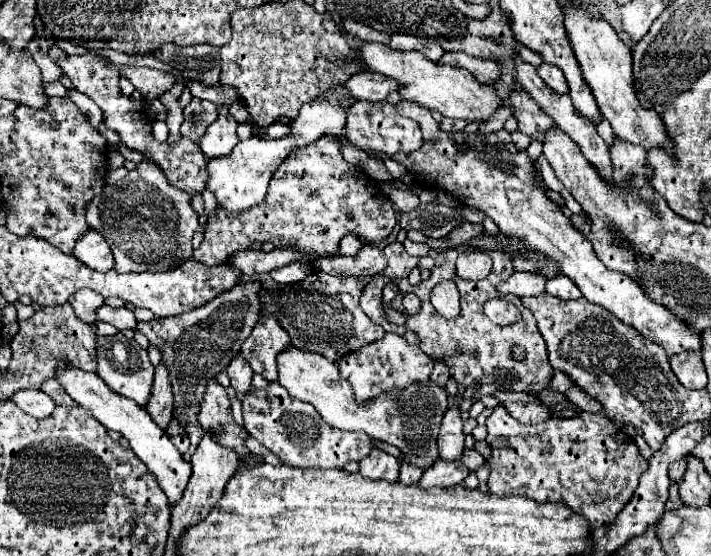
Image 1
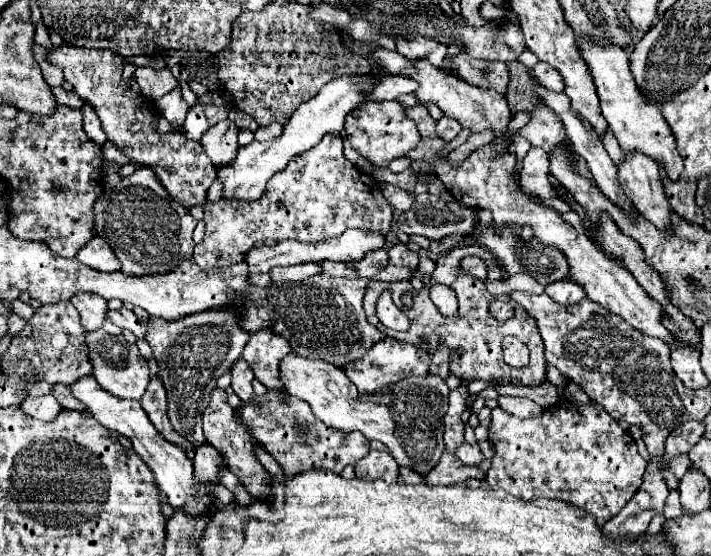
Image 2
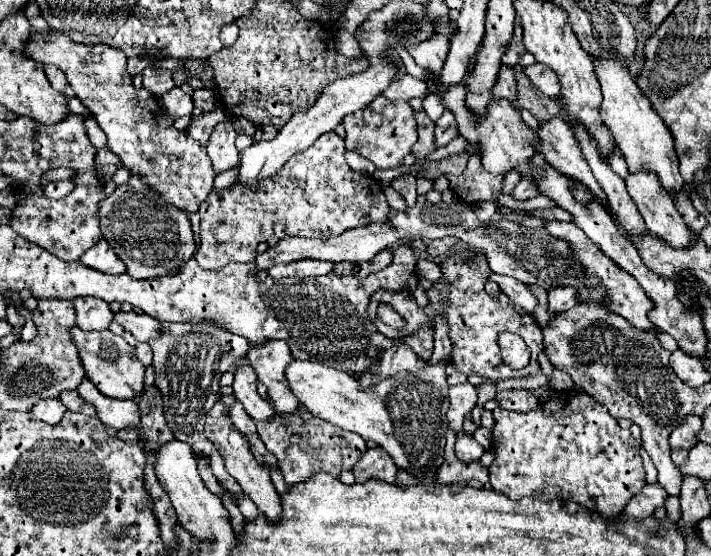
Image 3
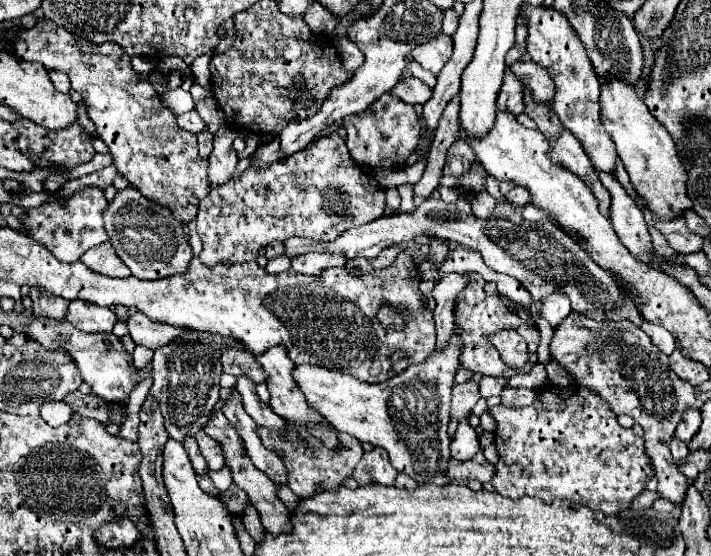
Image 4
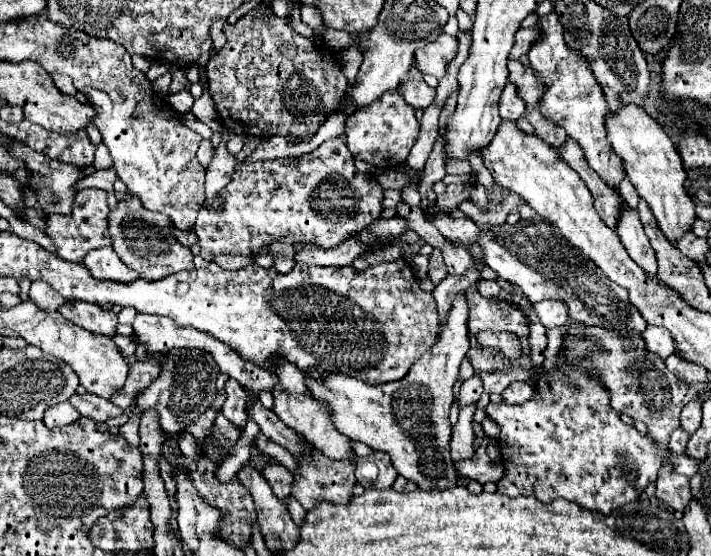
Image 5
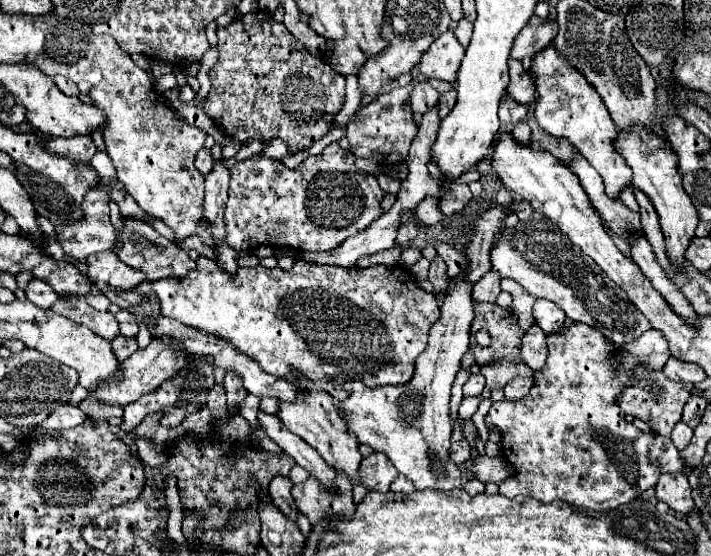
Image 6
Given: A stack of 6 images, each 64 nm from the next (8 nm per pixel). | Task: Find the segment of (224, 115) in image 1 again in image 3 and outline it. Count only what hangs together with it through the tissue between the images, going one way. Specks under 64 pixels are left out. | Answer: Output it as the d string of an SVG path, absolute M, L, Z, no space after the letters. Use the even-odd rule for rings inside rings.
M220 122L212 130L210 140L206 144L206 152L212 160L212 166L214 166L216 174L234 168L236 160L240 160L240 152L234 146L234 140L236 140L236 130L230 122Z

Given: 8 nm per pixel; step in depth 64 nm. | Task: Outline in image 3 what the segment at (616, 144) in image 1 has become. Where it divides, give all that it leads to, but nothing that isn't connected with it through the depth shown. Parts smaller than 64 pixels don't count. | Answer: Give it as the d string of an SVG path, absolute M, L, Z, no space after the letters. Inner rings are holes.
M650 170L632 172L624 178L626 190L632 196L632 200L638 206L638 212L642 214L646 228L670 242L676 248L682 248L690 242L690 230L684 224L682 216L672 204L670 194L660 188L658 176Z

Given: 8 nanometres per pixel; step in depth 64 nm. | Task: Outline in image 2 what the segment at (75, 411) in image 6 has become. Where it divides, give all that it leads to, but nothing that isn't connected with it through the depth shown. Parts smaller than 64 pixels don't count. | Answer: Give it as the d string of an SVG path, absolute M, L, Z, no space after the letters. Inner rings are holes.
M26 396L22 400L20 408L22 408L22 412L26 412L38 420L54 420L58 416L58 412L62 410L54 396L36 396L36 398Z

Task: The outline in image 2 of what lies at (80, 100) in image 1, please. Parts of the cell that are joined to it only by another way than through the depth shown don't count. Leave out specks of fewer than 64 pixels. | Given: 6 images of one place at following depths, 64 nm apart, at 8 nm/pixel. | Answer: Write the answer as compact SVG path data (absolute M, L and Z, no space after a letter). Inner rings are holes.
M86 102L82 104L82 114L84 114L84 130L90 140L94 140L97 144L104 144L107 140L105 132L102 130L99 117L96 112L92 112L92 106L88 106Z

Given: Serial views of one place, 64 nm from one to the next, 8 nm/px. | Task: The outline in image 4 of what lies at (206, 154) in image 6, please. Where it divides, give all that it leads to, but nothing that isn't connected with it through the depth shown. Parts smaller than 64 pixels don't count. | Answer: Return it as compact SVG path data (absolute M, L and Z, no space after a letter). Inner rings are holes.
M206 128L206 130L198 132L196 138L198 138L198 144L200 144L200 154L206 158L210 154L210 150L212 150L212 134L210 134L210 130Z

